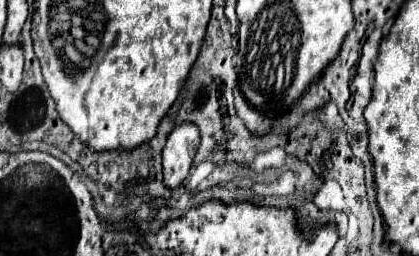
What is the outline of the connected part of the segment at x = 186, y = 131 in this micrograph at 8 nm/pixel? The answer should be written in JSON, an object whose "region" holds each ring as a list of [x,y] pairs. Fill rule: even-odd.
{"region":[[[181,123],[171,131],[163,149],[163,175],[167,187],[179,187],[181,181],[189,175],[193,157],[199,149],[199,137],[201,133],[191,123]]]}

